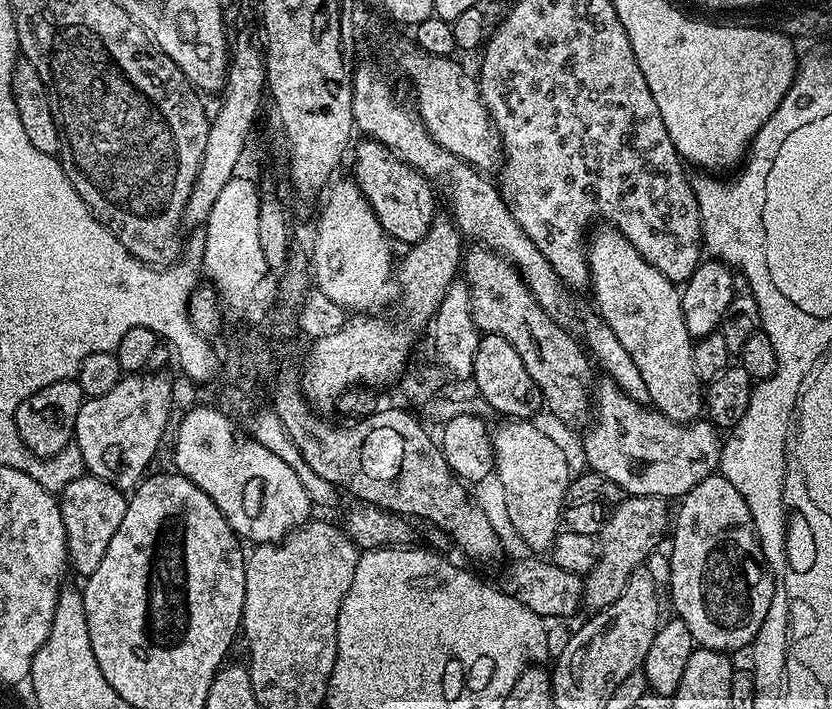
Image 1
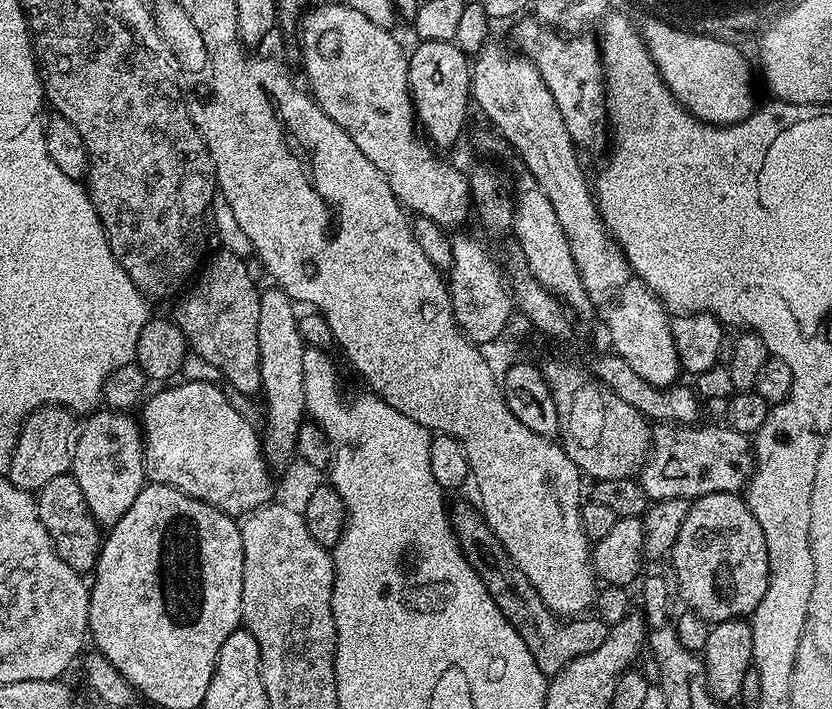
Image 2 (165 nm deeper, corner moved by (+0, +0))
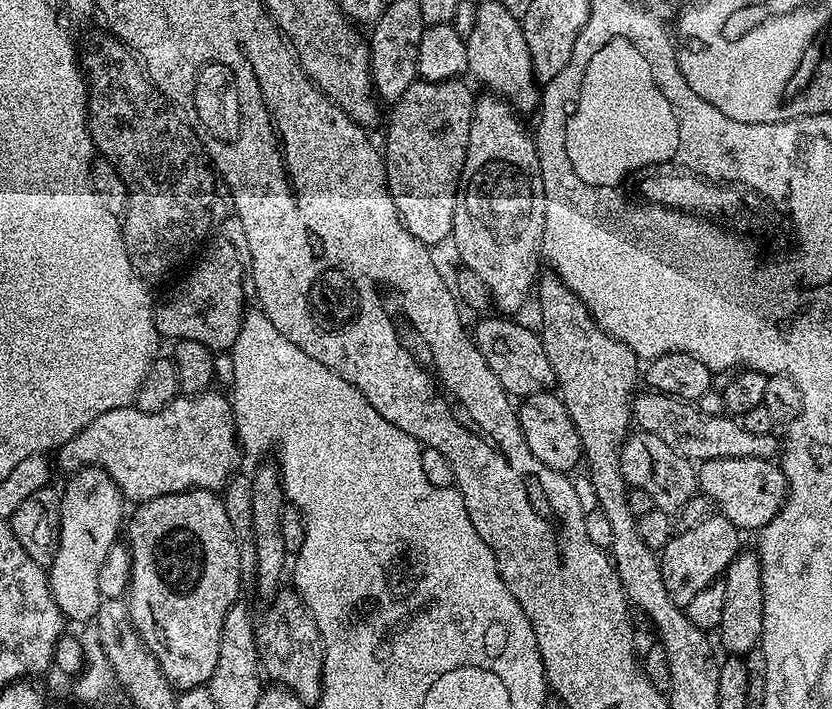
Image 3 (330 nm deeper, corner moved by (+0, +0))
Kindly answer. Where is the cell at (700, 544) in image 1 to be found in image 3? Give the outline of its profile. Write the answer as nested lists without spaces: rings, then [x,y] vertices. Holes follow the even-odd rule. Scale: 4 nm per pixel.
[[[713,514],[702,522],[698,522],[698,526],[677,531],[671,537],[663,551],[659,553],[658,559],[662,570],[662,582],[666,582],[666,590],[675,604],[681,606],[688,604],[690,598],[694,598],[694,594],[698,594],[698,590],[706,590],[706,586],[710,586],[715,580],[723,577],[730,562],[742,550],[740,536],[742,536],[741,529],[734,527],[722,514]]]

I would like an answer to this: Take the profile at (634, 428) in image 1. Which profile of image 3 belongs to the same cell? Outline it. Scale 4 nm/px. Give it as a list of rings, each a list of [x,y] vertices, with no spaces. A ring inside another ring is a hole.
[[[714,458],[699,465],[698,488],[734,527],[759,530],[770,523],[784,505],[788,496],[788,479],[775,459]]]

